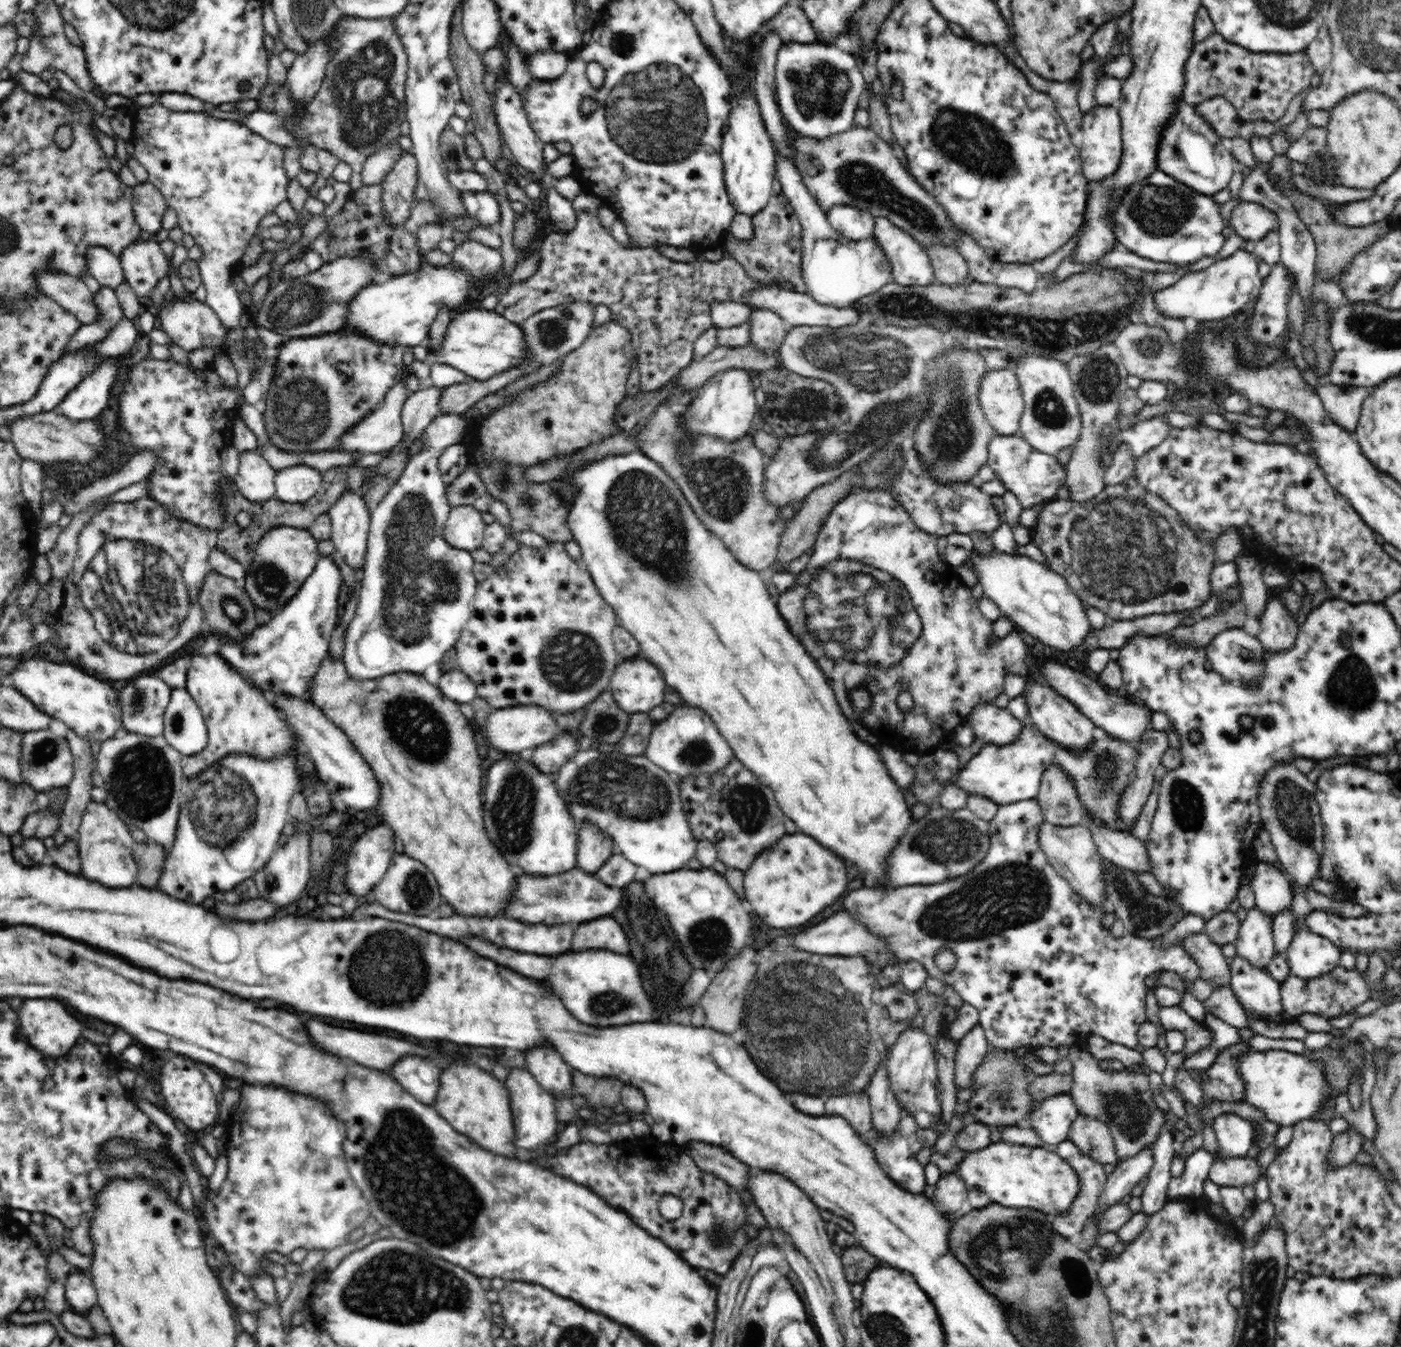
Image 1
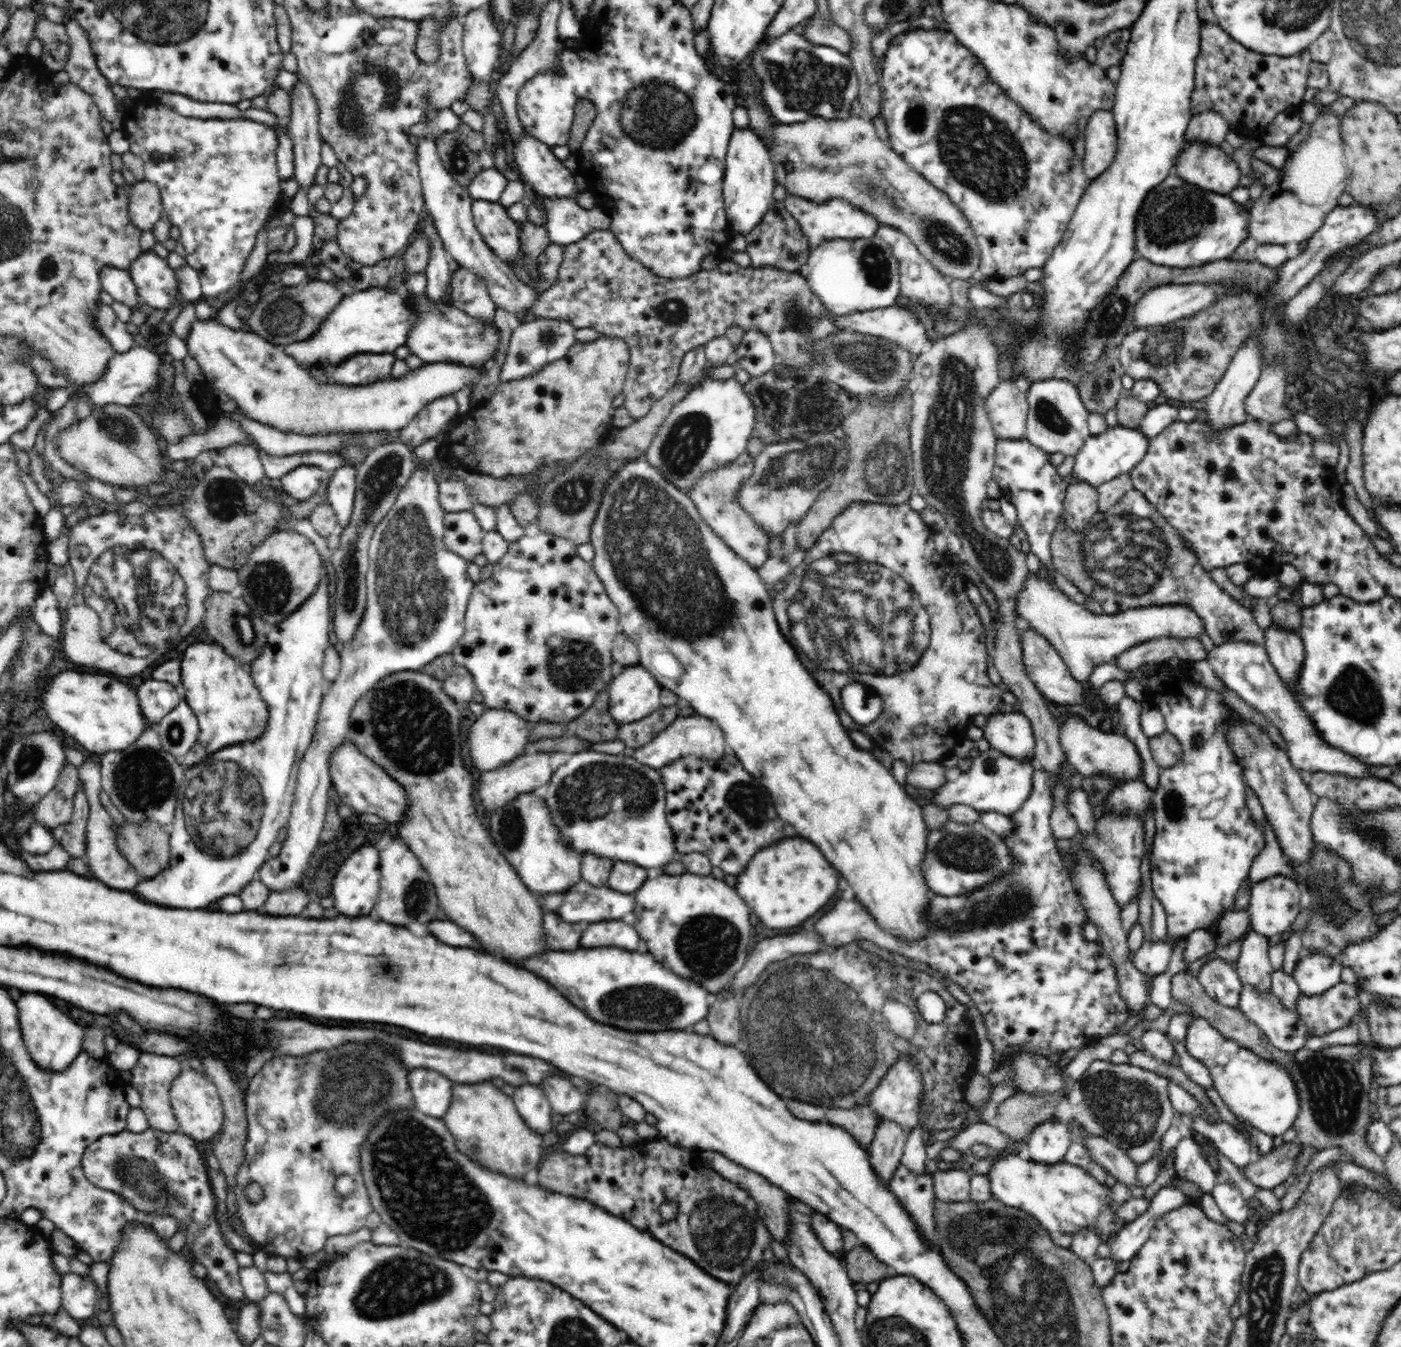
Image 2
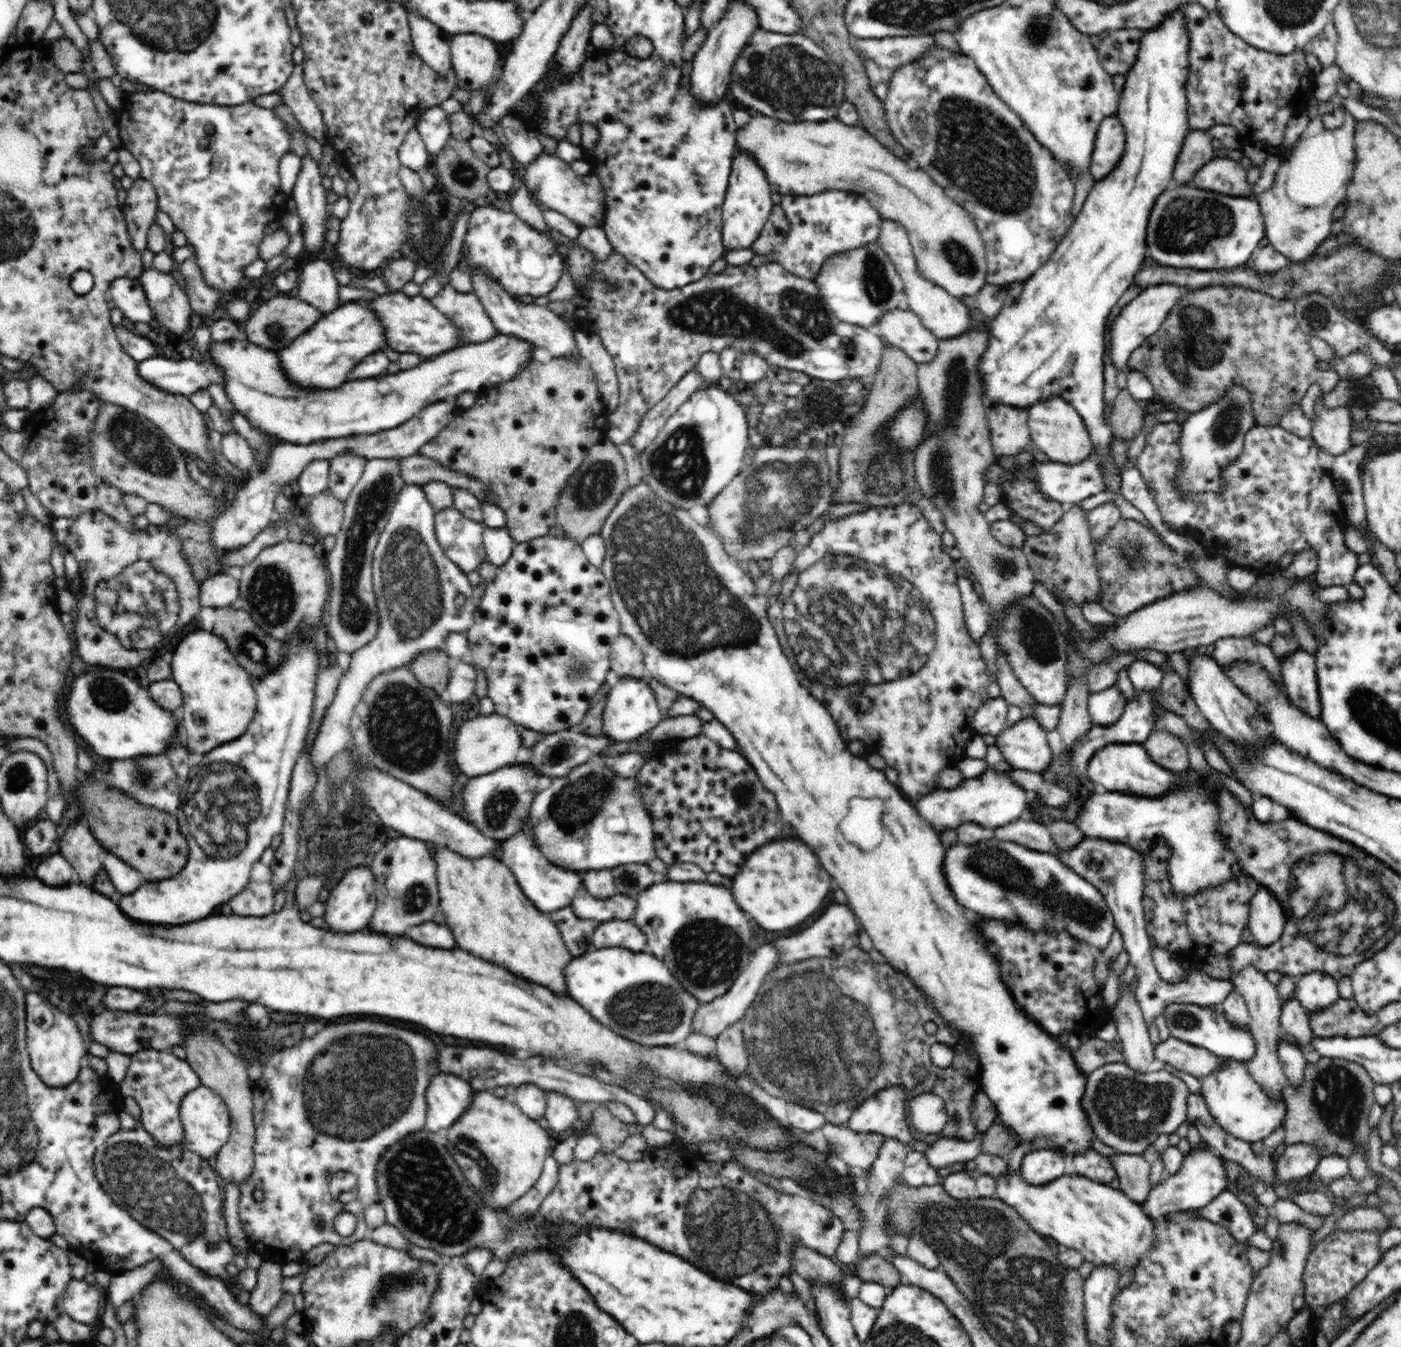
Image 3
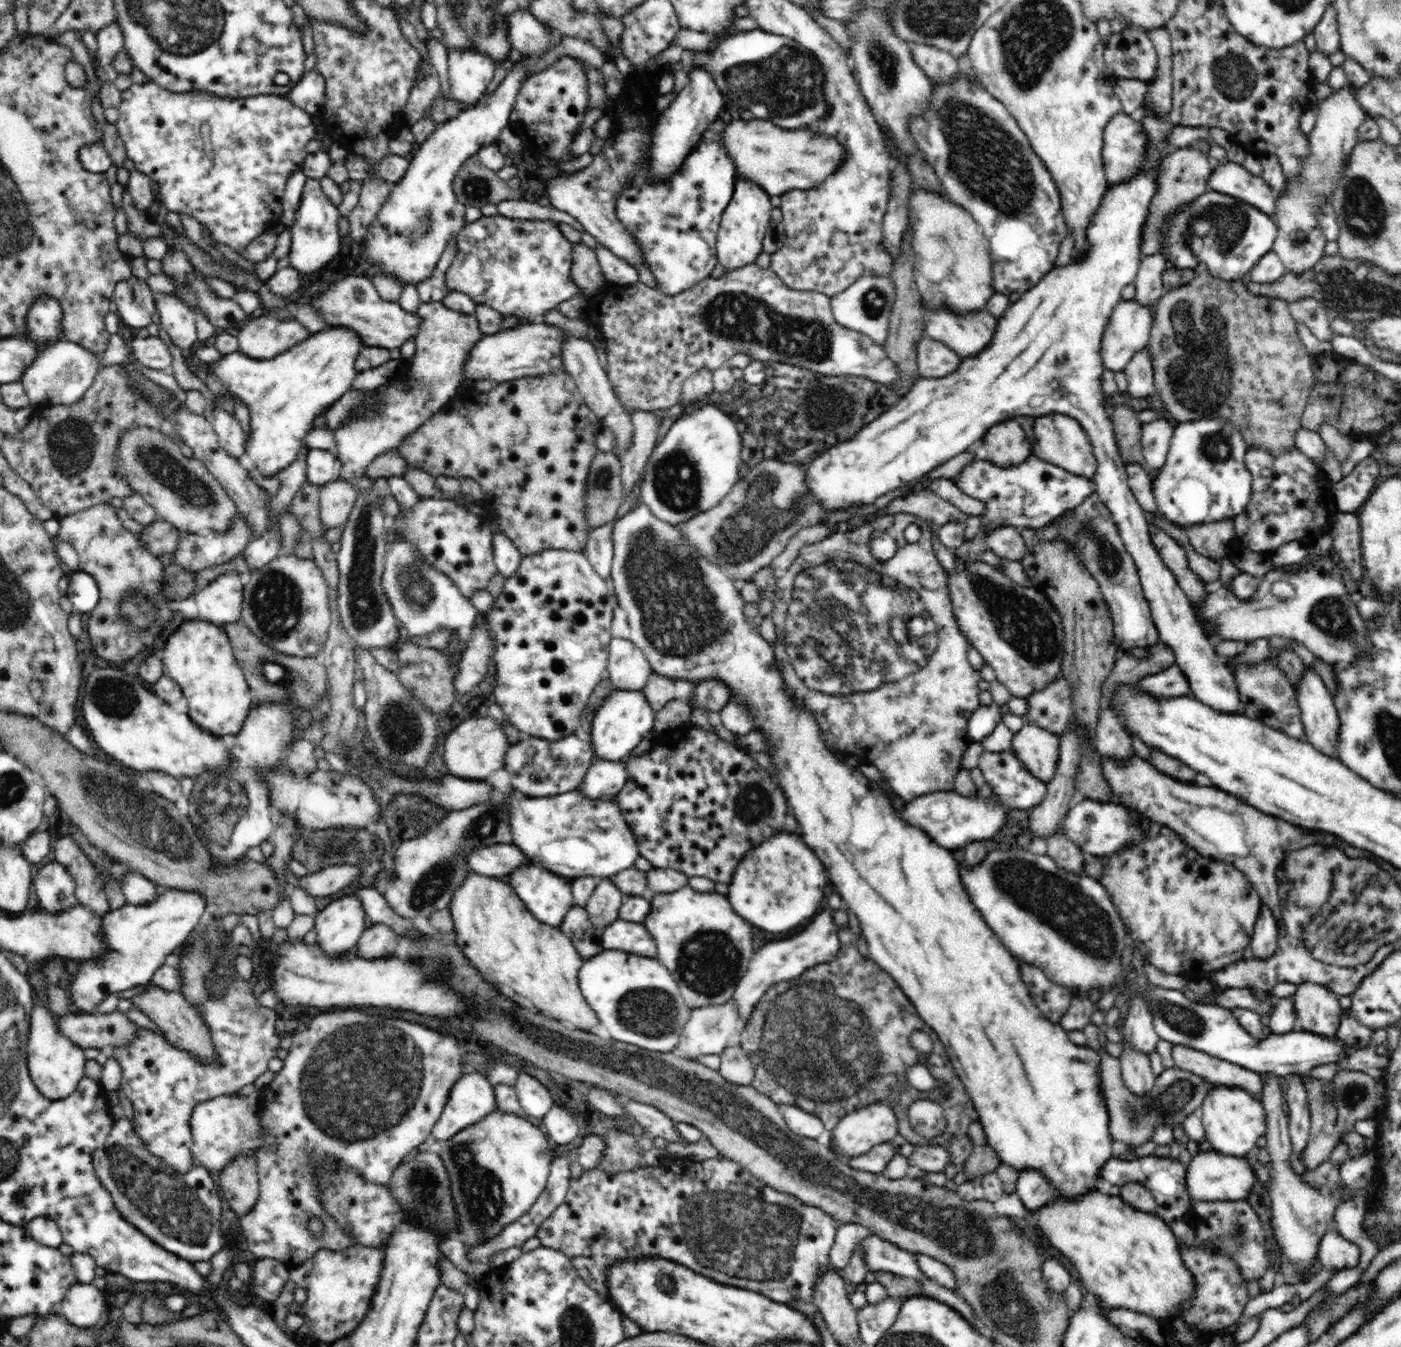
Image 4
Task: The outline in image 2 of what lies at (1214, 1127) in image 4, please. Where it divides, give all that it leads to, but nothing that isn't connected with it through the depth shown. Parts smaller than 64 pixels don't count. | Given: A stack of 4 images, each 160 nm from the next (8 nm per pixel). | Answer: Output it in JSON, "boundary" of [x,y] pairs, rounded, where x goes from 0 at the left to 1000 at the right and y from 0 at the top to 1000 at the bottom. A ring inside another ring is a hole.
{"boundary":[[[856,754],[849,757],[848,768],[842,777],[844,781],[848,781],[861,791],[866,802],[866,808],[883,831],[889,831],[892,836],[908,844],[922,837],[927,825],[927,815],[923,800],[914,789],[904,788],[891,778],[887,778]]]}

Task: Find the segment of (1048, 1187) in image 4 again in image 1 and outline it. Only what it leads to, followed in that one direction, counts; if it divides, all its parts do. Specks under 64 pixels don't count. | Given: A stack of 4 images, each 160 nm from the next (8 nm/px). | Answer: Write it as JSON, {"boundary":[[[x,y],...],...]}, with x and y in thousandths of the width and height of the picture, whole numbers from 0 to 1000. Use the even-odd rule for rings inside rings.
{"boundary":[[[763,811],[747,815],[739,824],[736,826],[734,830],[736,837],[744,847],[743,852],[753,854],[757,848],[762,846],[762,839],[769,827]]]}

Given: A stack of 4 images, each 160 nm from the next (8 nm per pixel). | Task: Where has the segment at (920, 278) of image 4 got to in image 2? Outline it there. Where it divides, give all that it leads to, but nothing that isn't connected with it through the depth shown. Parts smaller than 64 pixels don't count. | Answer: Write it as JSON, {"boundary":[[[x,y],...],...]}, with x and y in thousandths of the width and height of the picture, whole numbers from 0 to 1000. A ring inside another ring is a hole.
{"boundary":[[[585,83],[574,91],[560,92],[552,91],[550,102],[545,104],[549,110],[552,122],[555,137],[558,137],[562,144],[568,145],[583,151],[600,147],[615,154],[626,162],[630,167],[637,168],[647,174],[660,192],[677,208],[687,206],[692,208],[700,199],[700,185],[697,175],[687,157],[678,146],[662,135],[652,126],[638,111],[634,111],[625,100],[624,91],[613,86],[603,88],[590,89]]]}

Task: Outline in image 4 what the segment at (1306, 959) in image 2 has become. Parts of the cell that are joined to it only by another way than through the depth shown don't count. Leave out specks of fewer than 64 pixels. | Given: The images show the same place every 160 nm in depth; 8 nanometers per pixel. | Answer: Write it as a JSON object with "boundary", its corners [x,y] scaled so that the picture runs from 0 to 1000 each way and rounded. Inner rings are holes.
{"boundary":[[[930,730],[926,731],[923,743],[931,765],[955,771],[954,765],[956,762],[956,753],[959,750],[954,737],[941,731]]]}

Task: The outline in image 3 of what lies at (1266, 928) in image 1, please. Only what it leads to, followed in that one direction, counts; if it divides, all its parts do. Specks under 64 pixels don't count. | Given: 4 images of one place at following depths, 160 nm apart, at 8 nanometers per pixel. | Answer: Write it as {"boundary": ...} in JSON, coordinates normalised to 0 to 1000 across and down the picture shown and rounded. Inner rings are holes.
{"boundary":[[[892,716],[879,726],[884,737],[888,741],[892,752],[891,765],[893,765],[897,774],[897,783],[891,788],[891,796],[892,799],[901,808],[906,817],[916,815],[915,811],[918,808],[919,799],[916,797],[915,790],[911,782],[912,771],[915,767],[914,760],[914,742],[912,739],[911,731],[901,723],[898,719]]]}

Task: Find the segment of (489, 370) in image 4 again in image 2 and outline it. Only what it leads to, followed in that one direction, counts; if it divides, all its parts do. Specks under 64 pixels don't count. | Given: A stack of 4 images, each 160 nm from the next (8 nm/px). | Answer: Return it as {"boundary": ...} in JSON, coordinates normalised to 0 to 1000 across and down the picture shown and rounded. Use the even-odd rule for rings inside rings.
{"boundary":[[[152,236],[138,239],[133,251],[133,263],[139,266],[150,284],[151,289],[161,292],[167,297],[169,303],[177,311],[195,316],[203,321],[210,321],[218,324],[239,321],[270,321],[278,319],[278,321],[291,316],[291,314],[307,298],[320,293],[330,290],[331,287],[338,285],[338,278],[344,278],[346,274],[328,269],[304,269],[300,273],[293,275],[286,281],[278,280],[262,286],[247,287],[236,283],[228,284],[221,278],[221,275],[213,271],[210,266],[203,261],[202,258],[190,254],[190,252],[178,245],[167,245]]]}

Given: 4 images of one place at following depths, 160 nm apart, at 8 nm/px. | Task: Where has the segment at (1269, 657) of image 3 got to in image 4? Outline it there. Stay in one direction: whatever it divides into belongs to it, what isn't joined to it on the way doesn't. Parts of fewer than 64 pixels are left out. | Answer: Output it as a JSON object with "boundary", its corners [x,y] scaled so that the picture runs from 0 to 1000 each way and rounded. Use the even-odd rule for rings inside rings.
{"boundary":[[[882,488],[874,489],[877,494],[879,494],[879,501],[884,512],[888,531],[890,533],[898,535],[900,537],[908,540],[909,542],[914,542],[921,548],[925,549],[931,549],[931,540],[929,537],[928,525],[925,520],[925,513],[923,507],[918,503],[914,496],[909,493],[906,488],[897,493],[889,493],[883,491]]]}

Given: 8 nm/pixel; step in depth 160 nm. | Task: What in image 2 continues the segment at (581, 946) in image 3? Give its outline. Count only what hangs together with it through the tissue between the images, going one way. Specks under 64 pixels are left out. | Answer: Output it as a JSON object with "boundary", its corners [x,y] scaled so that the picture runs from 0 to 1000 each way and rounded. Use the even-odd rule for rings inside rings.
{"boundary":[[[390,676],[388,682],[392,706],[410,707],[415,704],[417,686],[405,684],[394,676]]]}

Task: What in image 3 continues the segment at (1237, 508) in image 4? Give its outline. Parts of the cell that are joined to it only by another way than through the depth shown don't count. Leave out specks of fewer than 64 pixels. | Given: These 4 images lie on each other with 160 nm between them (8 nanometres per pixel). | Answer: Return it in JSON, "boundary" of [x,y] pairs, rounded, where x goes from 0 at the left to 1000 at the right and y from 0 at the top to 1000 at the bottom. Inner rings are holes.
{"boundary":[[[887,285],[879,287],[869,298],[850,307],[843,315],[842,338],[844,346],[841,349],[840,364],[845,367],[871,365],[874,356],[873,348],[878,347],[887,337],[891,319],[896,316],[894,293]]]}

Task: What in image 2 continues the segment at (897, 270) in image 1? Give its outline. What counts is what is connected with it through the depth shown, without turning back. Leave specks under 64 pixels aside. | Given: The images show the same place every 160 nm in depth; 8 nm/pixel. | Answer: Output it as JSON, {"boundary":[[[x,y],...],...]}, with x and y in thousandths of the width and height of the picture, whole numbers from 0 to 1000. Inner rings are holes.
{"boundary":[[[629,167],[626,171],[626,175],[635,182],[636,187],[640,192],[642,203],[642,218],[650,221],[650,224],[655,227],[667,229],[670,232],[677,230],[679,224],[678,209],[660,192],[660,189],[655,185],[655,182],[651,181],[647,174],[637,168]]]}

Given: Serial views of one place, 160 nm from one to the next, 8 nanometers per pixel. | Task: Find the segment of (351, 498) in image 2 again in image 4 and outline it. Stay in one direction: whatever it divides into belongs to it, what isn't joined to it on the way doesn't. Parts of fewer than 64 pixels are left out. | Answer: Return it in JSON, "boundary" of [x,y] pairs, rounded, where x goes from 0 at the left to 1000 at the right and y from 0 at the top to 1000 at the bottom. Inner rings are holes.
{"boundary":[[[313,223],[301,224],[298,228],[298,234],[300,236],[300,240],[298,248],[296,249],[296,264],[288,269],[286,277],[280,284],[266,290],[266,295],[271,297],[269,307],[266,304],[261,304],[256,308],[250,310],[248,314],[244,314],[239,319],[240,336],[238,337],[243,344],[241,356],[247,356],[253,360],[256,355],[261,353],[263,346],[267,343],[268,339],[283,334],[291,324],[293,324],[310,307],[312,307],[316,301],[320,299],[326,293],[326,288],[330,287],[328,282],[330,273],[335,264],[335,260],[345,249],[342,244],[339,232],[337,233],[325,232],[318,229],[315,223]]]}

